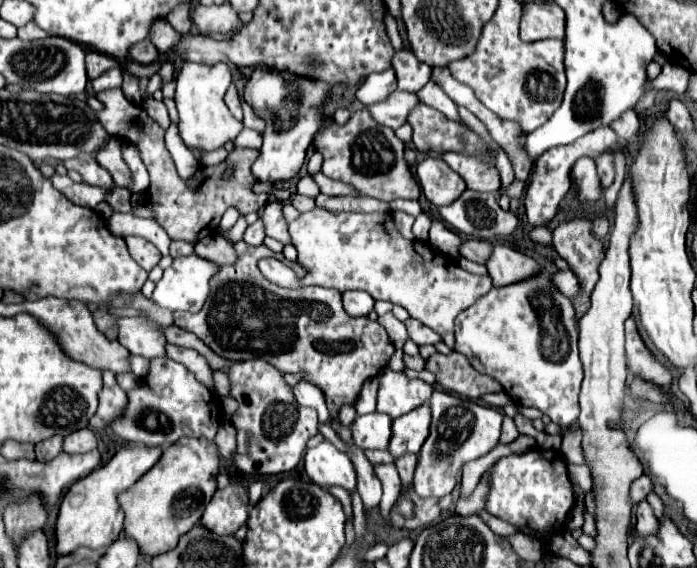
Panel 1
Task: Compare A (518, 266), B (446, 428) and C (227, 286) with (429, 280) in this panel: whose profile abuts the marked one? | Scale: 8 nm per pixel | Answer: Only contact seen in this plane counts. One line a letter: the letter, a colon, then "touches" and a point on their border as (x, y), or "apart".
A: touches (491, 279)
B: apart
C: touches (326, 287)

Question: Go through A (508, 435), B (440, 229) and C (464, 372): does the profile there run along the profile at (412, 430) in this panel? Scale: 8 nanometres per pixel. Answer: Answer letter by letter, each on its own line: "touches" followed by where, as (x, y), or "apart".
A: apart
B: apart
C: apart

